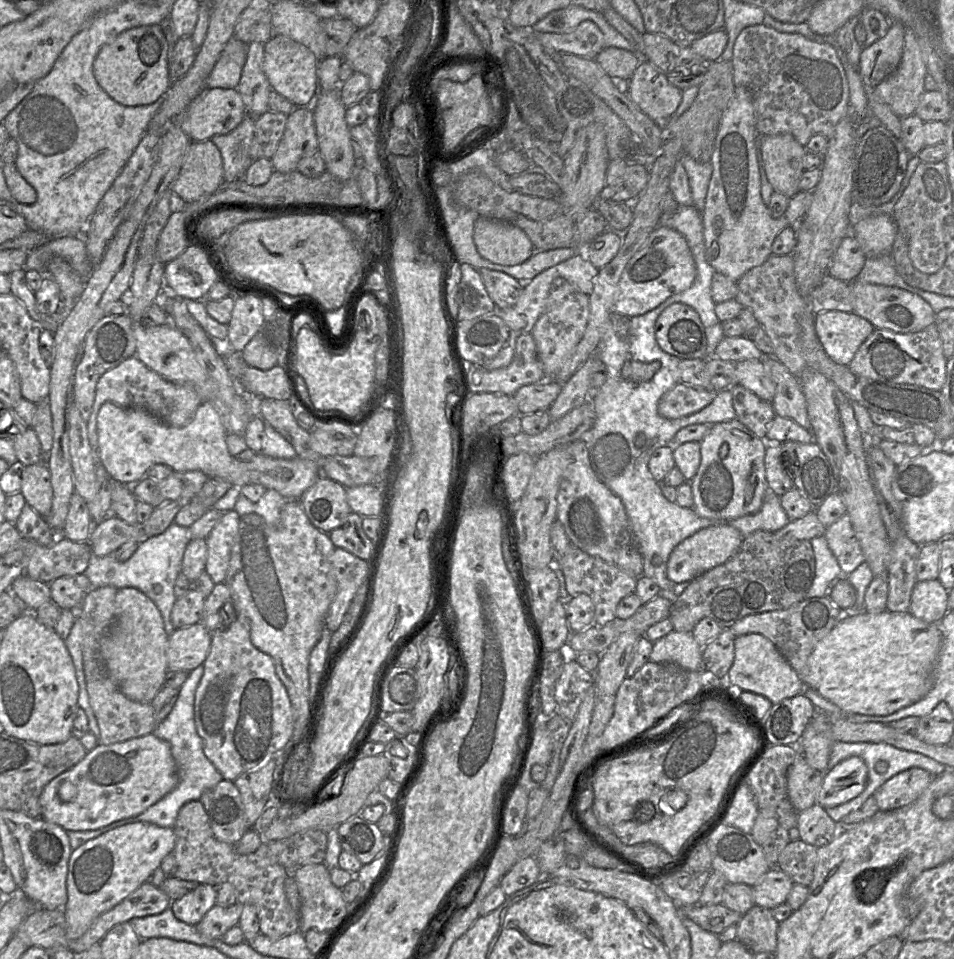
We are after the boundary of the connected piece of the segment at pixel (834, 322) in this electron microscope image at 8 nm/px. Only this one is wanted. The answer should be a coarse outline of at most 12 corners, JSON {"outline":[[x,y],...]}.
{"outline":[[854,312],[816,314],[826,354],[848,366],[874,326]]}

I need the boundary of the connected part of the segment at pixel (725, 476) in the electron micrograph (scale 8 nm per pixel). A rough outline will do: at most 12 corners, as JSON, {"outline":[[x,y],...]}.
{"outline":[[738,419],[711,425],[690,481],[711,519],[758,512],[765,439]]}

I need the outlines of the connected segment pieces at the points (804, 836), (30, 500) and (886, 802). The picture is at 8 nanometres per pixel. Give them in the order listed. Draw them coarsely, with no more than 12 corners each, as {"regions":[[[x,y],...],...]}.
{"regions":[[[819,804],[798,813],[800,839],[817,848],[840,830]],[[45,462],[24,467],[20,492],[42,517],[52,507]],[[902,771],[873,794],[879,810],[906,806],[935,777]]]}

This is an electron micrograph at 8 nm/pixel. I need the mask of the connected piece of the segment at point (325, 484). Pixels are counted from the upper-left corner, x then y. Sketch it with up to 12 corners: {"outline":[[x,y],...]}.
{"outline":[[324,475],[298,500],[325,533],[351,512],[346,488]]}

